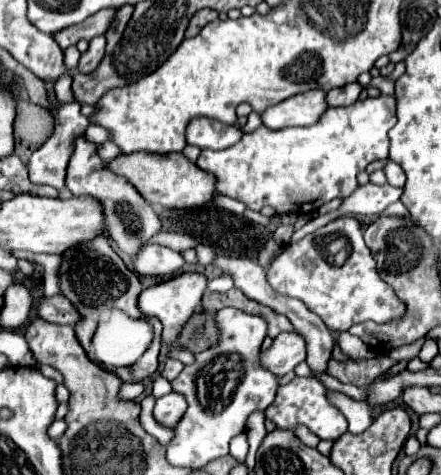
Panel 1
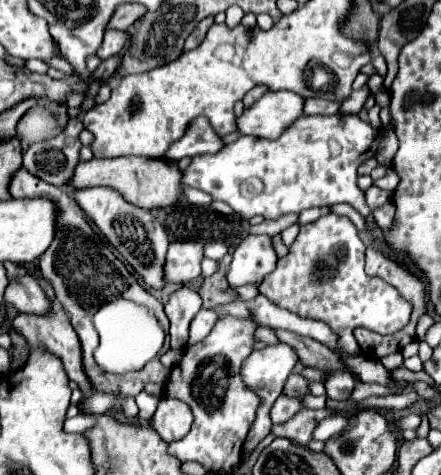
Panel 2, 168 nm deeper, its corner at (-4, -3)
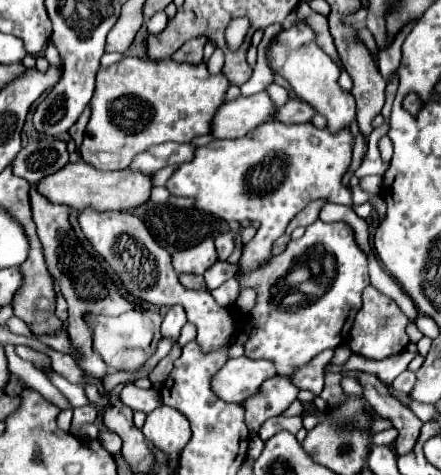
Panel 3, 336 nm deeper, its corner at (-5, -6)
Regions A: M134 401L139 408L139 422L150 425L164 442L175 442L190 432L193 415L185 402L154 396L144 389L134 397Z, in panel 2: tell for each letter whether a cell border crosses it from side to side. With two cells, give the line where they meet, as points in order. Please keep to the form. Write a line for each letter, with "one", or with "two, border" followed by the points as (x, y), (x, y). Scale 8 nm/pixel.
A: two, border (161, 397), (153, 413), (145, 423)

